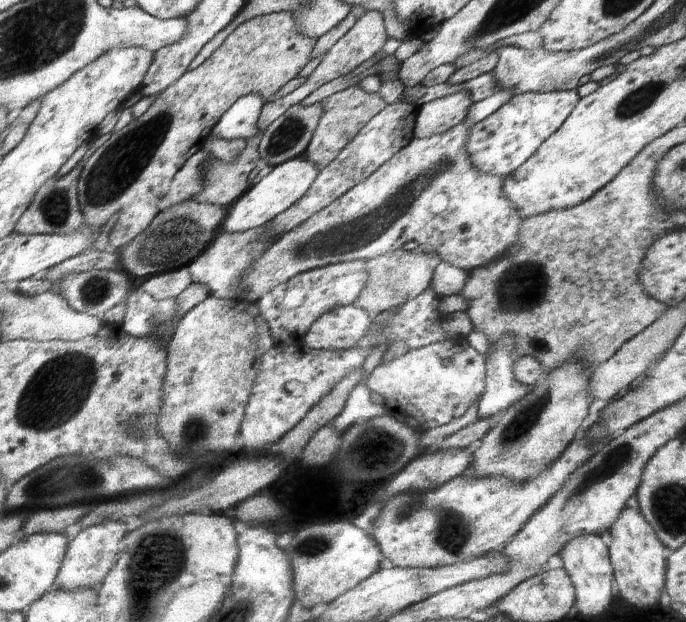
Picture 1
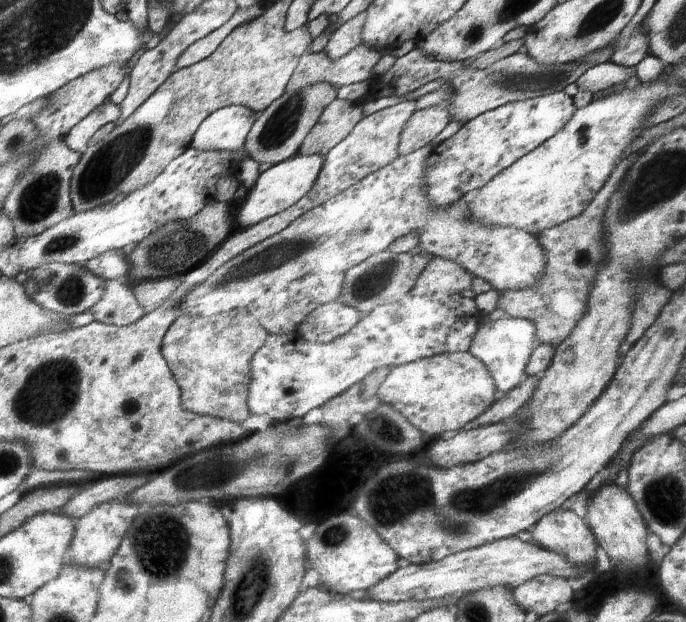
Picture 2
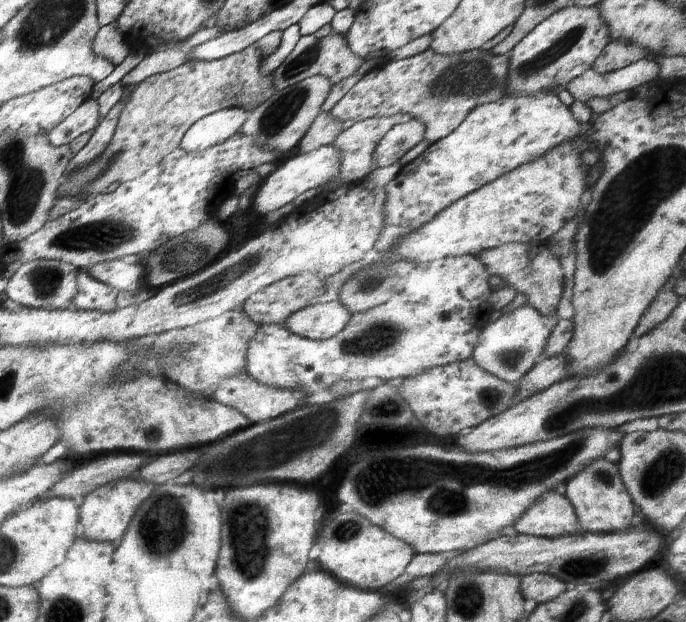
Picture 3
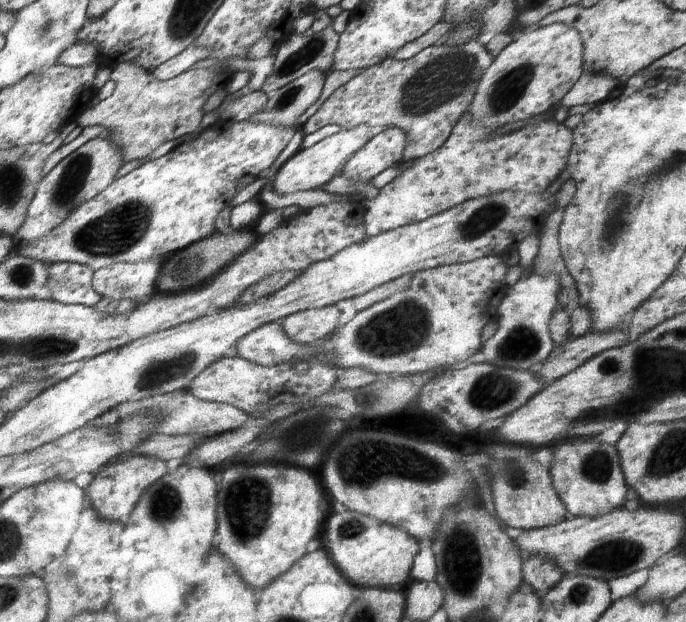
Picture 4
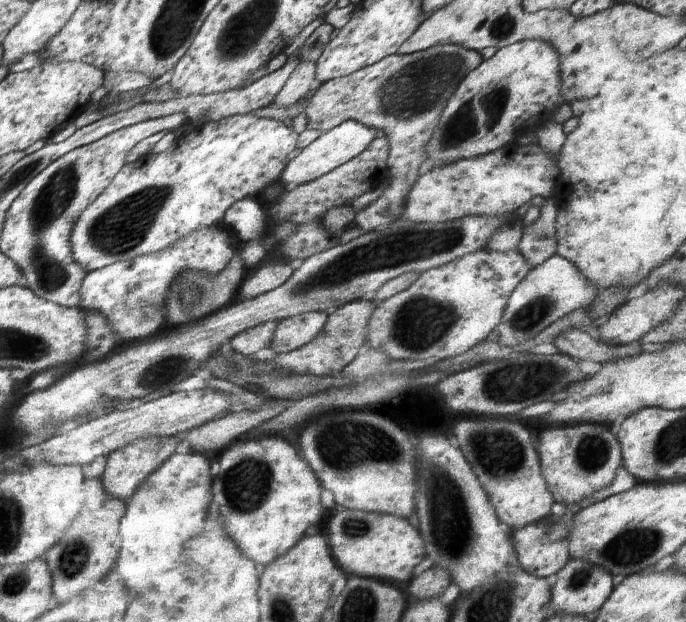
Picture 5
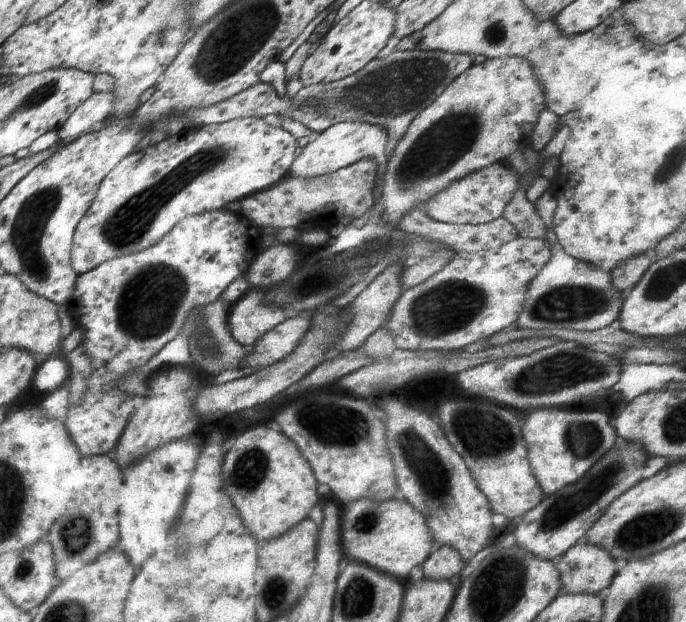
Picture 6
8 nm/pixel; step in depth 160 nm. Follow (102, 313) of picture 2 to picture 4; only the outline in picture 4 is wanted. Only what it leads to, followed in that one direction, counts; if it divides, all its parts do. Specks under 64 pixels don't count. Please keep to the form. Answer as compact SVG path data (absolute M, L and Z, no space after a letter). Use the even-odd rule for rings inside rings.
M70 261L55 262L51 266L51 291L57 301L71 305L97 307L103 294L95 287L95 271L91 266Z

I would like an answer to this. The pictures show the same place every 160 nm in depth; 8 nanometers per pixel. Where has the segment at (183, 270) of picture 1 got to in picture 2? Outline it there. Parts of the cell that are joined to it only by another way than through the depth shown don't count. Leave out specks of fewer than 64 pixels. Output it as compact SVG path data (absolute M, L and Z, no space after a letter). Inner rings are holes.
M181 276L148 279L137 282L134 290L140 302L147 308L147 312L151 313L154 309L159 309L173 295L180 280Z

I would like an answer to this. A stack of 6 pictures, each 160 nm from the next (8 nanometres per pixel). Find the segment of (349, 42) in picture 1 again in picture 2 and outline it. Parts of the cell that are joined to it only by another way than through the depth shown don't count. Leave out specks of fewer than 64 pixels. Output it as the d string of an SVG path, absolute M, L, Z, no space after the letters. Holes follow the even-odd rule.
M362 12L355 19L344 22L334 30L324 48L326 56L338 60L350 55L356 48L362 47L367 42L364 33L368 18L368 12Z

